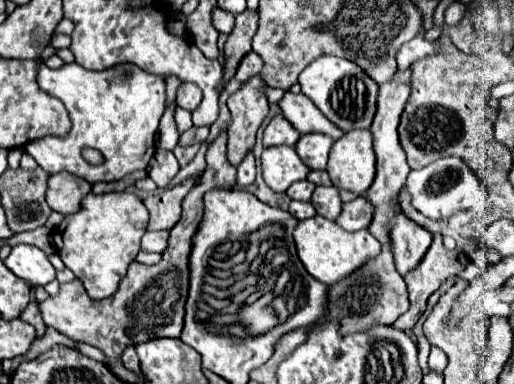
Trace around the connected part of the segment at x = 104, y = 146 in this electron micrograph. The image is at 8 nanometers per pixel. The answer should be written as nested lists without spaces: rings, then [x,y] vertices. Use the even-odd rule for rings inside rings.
[[[40,57],[36,59],[36,63],[38,63],[38,85],[40,85],[40,89],[44,93],[60,99],[64,103],[68,115],[70,115],[70,121],[72,121],[72,129],[68,131],[68,135],[64,135],[64,137],[48,135],[48,137],[30,141],[26,145],[26,153],[30,153],[42,169],[46,169],[50,175],[60,173],[60,171],[70,171],[70,173],[86,179],[88,183],[98,183],[98,181],[118,181],[132,171],[148,167],[148,161],[154,155],[156,129],[158,129],[160,117],[166,109],[166,95],[164,95],[162,77],[150,75],[150,73],[129,63],[125,64],[126,72],[130,74],[128,77],[123,77],[123,64],[104,69],[104,71],[90,71],[90,69],[84,69],[78,63],[66,63],[60,69],[50,69],[50,67],[46,67],[46,63]],[[84,147],[98,149],[104,155],[104,163],[102,165],[86,163],[80,155],[80,151]]]

